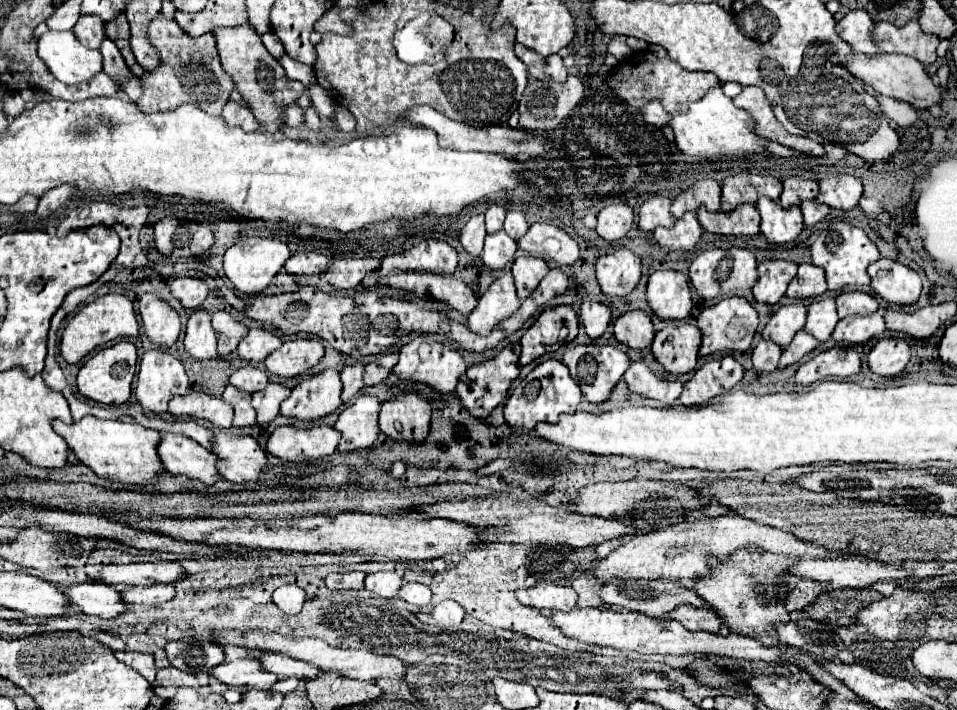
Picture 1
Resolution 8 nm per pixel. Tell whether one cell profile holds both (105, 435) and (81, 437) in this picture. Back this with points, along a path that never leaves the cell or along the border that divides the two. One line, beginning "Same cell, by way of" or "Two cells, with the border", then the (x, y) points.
Same cell, by way of (93, 437)

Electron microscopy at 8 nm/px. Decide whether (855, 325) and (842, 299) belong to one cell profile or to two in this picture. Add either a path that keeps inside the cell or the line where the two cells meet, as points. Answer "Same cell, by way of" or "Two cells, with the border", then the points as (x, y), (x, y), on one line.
Two cells, with the border (840, 319), (855, 314), (870, 314), (871, 312), (877, 310), (877, 308), (879, 307)

